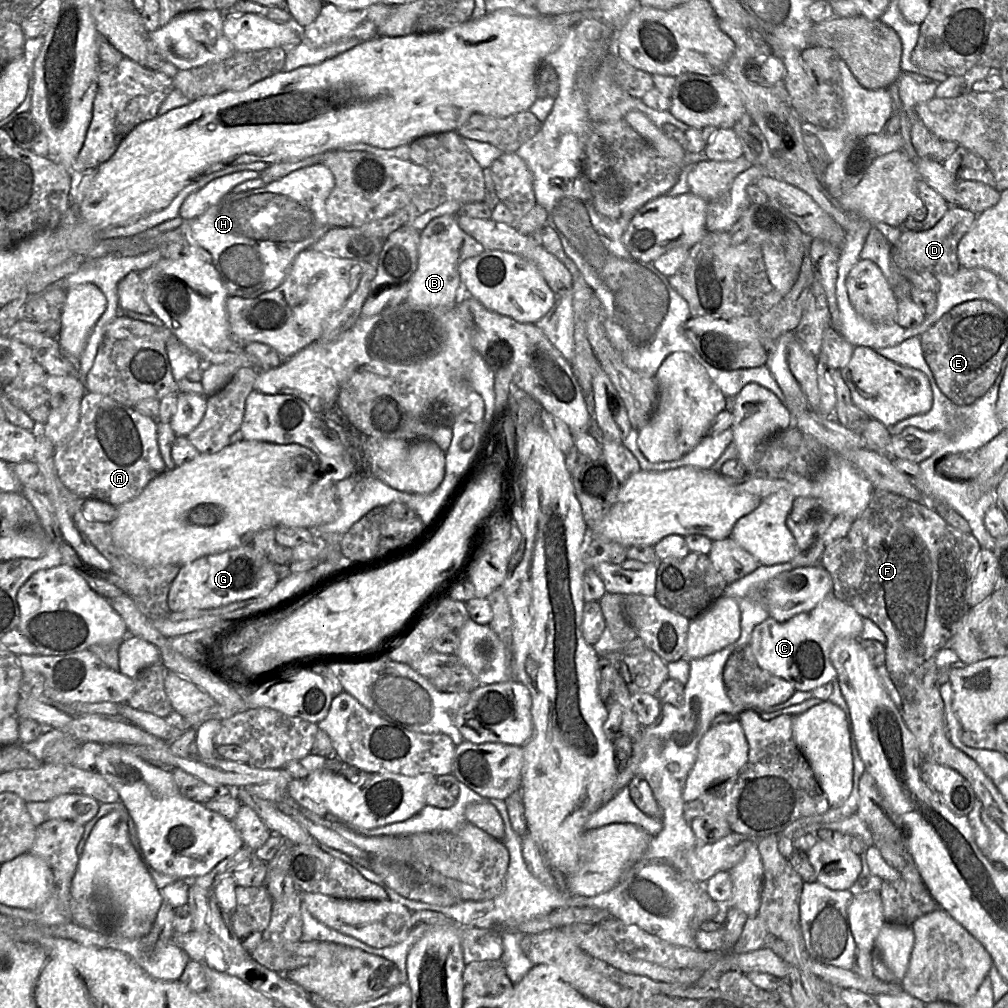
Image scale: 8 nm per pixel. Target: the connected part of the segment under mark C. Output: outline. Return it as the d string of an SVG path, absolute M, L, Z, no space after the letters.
M834 596L822 600L816 607L785 622L768 617L757 625L750 646L760 668L791 683L796 691L811 692L821 685L837 680L830 660L834 642L840 638L860 639L863 618L856 610Z

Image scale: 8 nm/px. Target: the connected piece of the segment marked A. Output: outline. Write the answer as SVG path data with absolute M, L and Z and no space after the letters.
M87 392L81 401L76 430L69 439L55 447L54 462L61 482L82 499L97 499L119 507L138 496L155 477L167 470L157 440L158 421L135 407L123 405L112 398Z

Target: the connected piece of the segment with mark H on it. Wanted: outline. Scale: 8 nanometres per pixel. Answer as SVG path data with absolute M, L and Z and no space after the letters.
M323 164L297 169L265 187L226 194L202 215L188 221L186 232L211 254L212 263L229 296L255 298L280 286L296 256L310 249L331 229L326 200L334 186L334 175Z

